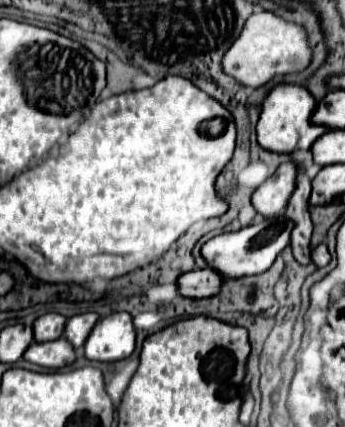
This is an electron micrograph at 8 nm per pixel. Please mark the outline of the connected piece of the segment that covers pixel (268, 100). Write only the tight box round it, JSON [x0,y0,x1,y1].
[256,82,328,154]

